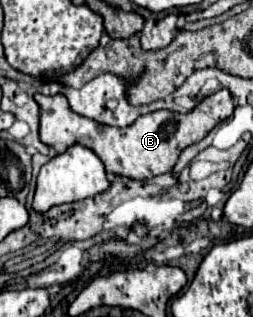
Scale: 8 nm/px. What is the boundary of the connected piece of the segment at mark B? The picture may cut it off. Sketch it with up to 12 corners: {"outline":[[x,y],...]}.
{"outline":[[220,89],[190,113],[152,111],[128,127],[34,95],[42,143],[92,149],[108,173],[146,181],[234,113]]}

